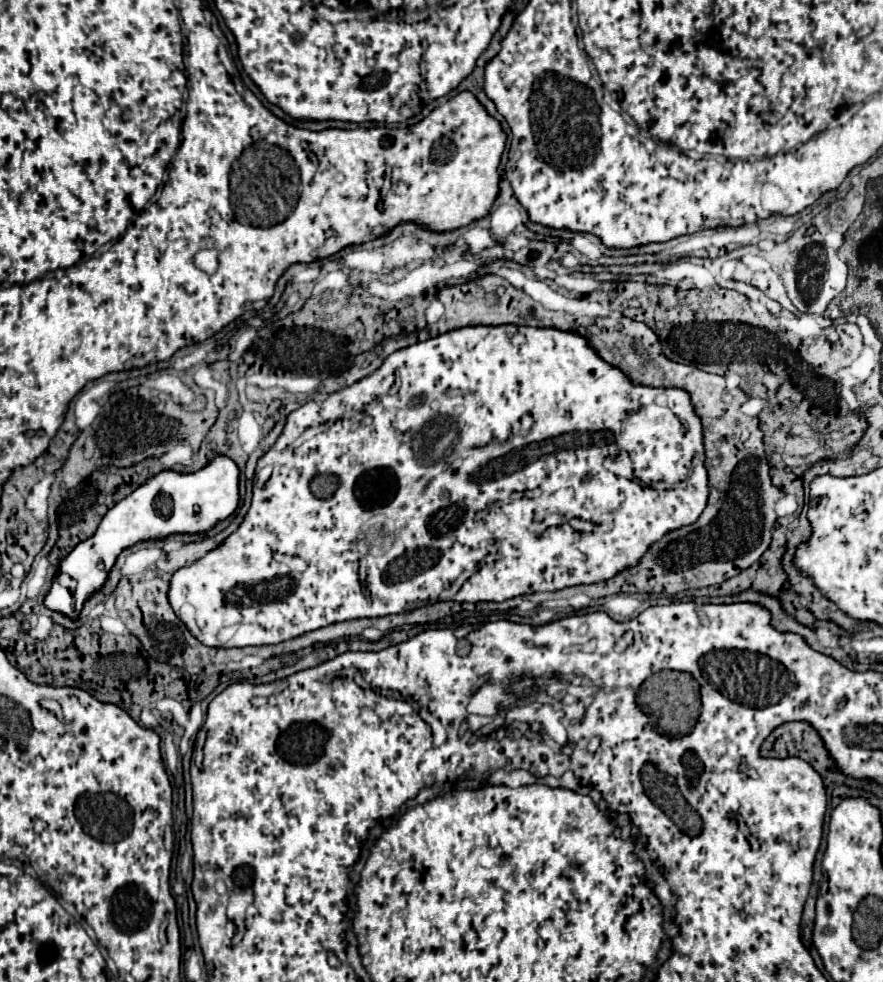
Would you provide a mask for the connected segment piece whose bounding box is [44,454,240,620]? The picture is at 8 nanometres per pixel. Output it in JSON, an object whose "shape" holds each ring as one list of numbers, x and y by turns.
{"shape":[[218,454,196,472,180,474,174,470,162,470,146,480,106,512,94,536,76,544,76,548,60,560,58,574,44,596,44,606,74,620,78,618,84,600,106,582,110,566,124,548,130,548,140,540,164,538,176,532,206,532,216,522,228,518,238,506,238,474,234,460]]}

